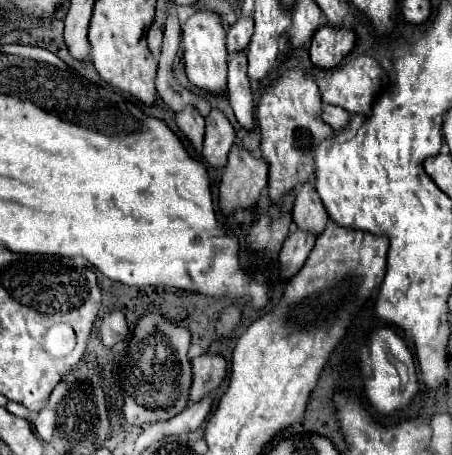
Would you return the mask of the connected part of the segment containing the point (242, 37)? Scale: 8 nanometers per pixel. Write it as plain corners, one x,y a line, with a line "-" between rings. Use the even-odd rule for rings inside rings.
239,16
235,24
227,28
227,50
239,52
249,46
253,34
253,18
251,16

